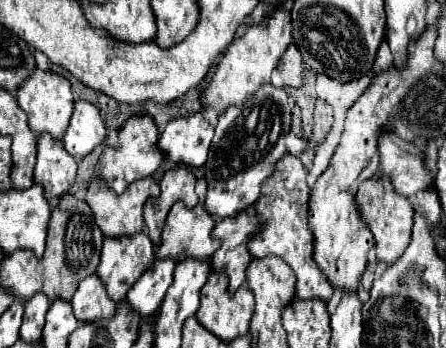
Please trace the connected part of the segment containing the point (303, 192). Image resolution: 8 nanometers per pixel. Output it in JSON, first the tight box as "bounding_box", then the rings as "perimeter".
{"bounding_box":[247,153,333,301],"perimeter":[[[285,153],[283,159],[279,159],[279,165],[275,167],[275,173],[263,181],[261,197],[253,205],[255,215],[261,219],[261,227],[255,231],[255,235],[249,237],[247,249],[253,257],[267,257],[277,255],[281,257],[297,275],[297,297],[299,299],[323,299],[329,301],[333,295],[333,287],[329,279],[319,271],[319,267],[313,261],[313,235],[307,225],[307,213],[309,213],[309,185],[307,185],[309,171],[301,163],[299,157]]]}

